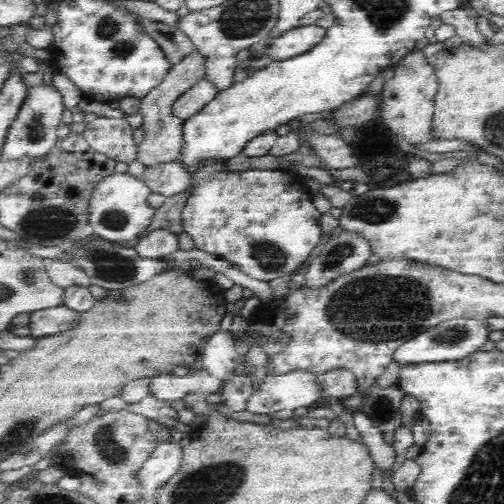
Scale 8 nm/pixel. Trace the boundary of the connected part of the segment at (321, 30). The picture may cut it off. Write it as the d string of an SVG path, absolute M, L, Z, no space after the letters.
M318 24L294 28L272 44L267 56L276 60L295 58L320 45L327 35L328 29Z

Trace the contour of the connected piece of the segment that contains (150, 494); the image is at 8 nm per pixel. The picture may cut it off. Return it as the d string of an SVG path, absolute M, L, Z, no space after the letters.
M179 442L158 443L151 458L140 470L139 476L144 484L143 499L155 499L156 490L164 486L174 473L178 472L183 460L183 448Z

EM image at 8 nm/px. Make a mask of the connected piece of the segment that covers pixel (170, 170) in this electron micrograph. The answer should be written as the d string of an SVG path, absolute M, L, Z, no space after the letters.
M177 160L145 164L140 178L151 192L166 197L187 190L193 182Z

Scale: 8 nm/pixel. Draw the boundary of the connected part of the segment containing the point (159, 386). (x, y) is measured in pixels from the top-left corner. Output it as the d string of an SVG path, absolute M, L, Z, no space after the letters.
M204 369L189 370L184 376L172 373L162 373L152 377L150 394L160 400L174 402L183 400L186 396L201 396L208 398L221 394L223 385L212 378Z

